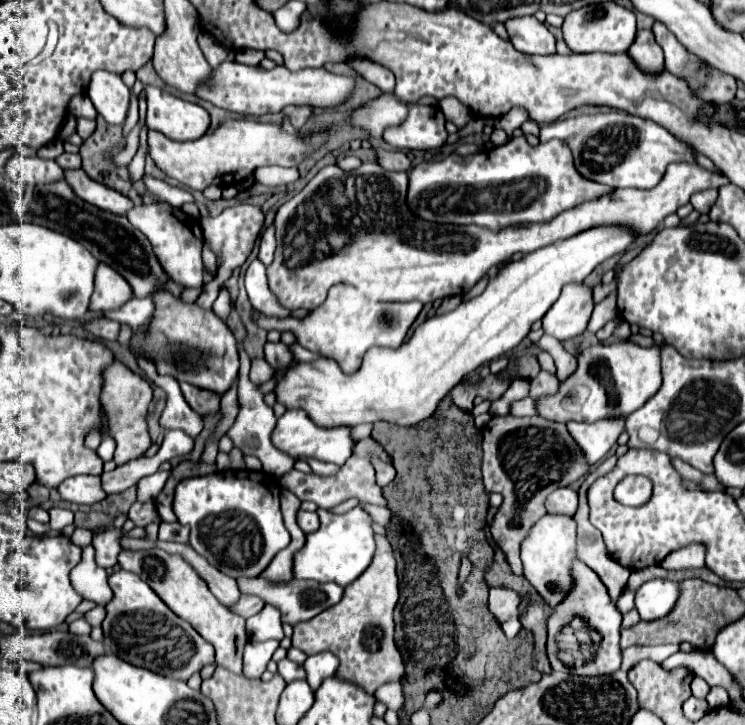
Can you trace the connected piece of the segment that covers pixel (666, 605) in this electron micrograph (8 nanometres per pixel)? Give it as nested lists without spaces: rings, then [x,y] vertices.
[[[650,580],[636,590],[636,610],[642,620],[666,616],[678,600],[678,582]]]

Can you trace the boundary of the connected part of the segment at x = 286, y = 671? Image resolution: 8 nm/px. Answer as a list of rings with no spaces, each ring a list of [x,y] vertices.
[[[284,658],[278,662],[278,674],[286,680],[286,682],[292,682],[292,680],[304,680],[306,678],[306,672],[302,666],[298,664],[292,664],[292,660]]]

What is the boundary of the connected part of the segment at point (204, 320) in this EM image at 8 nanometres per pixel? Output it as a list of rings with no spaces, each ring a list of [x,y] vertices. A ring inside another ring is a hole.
[[[158,290],[152,294],[156,304],[148,324],[140,326],[136,336],[130,338],[130,348],[138,356],[148,356],[156,364],[158,374],[174,376],[178,382],[188,382],[198,388],[226,392],[238,376],[240,360],[236,338],[230,328],[212,312],[198,304],[178,300],[168,290]]]

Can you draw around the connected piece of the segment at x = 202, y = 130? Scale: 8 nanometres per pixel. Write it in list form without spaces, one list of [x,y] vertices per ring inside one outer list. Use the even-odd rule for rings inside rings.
[[[146,88],[148,112],[146,126],[158,130],[170,140],[196,140],[206,134],[210,116],[202,106],[180,100],[160,88]]]

